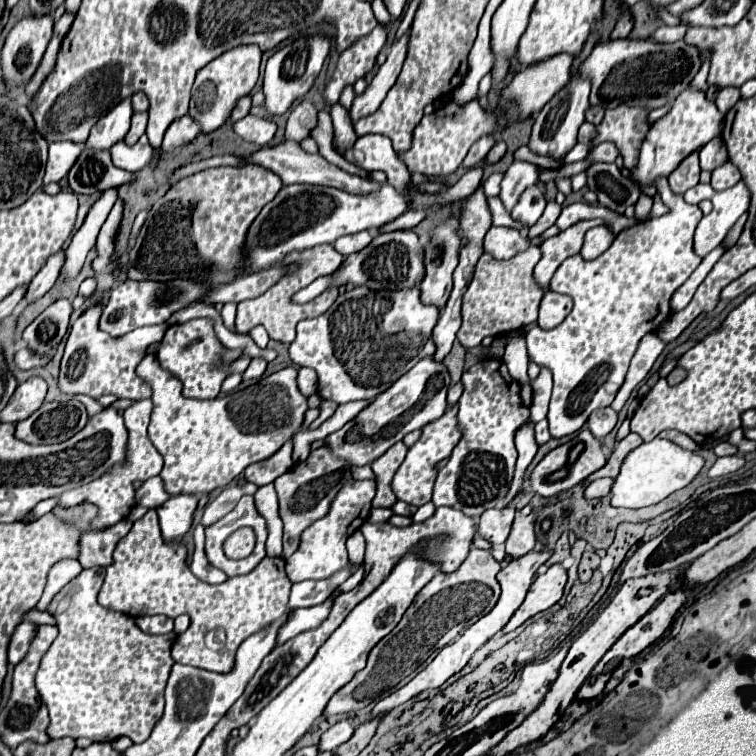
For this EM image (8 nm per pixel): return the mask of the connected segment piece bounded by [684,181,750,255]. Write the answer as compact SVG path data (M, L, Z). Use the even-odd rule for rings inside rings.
M738 181L734 187L724 191L714 191L712 188L705 188L705 184L698 184L684 193L686 203L698 205L704 199L712 201L714 209L710 215L702 217L702 221L698 223L694 241L700 241L696 243L696 251L702 255L706 251L708 255L716 245L724 241L724 237L728 235L732 225L738 221L738 217L748 211L750 191L742 181Z

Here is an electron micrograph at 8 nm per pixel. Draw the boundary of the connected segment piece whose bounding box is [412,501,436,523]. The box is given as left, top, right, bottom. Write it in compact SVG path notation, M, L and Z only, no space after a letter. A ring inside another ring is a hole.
M431 501L419 507L412 517L413 523L419 523L427 520L433 515L435 509L436 507Z

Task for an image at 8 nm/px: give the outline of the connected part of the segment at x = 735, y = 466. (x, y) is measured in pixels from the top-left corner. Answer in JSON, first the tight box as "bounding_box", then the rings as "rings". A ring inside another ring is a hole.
{"bounding_box":[708,455,744,479],"rings":[[[732,455],[732,457],[720,457],[708,471],[708,477],[714,479],[714,477],[722,477],[722,475],[728,475],[728,473],[734,473],[738,471],[740,467],[744,467],[744,457],[738,457],[738,455]]]}

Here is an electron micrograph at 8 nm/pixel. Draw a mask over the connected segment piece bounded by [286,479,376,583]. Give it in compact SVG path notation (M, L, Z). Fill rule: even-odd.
M374 479L364 481L350 481L346 483L338 495L332 499L330 509L326 517L314 521L300 537L300 545L286 559L286 575L292 583L300 583L306 579L326 579L334 571L340 571L348 565L348 551L346 551L346 539L362 527L362 523L368 519L370 503L376 495L376 483ZM354 525L354 529L352 529Z

